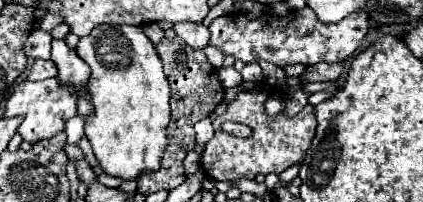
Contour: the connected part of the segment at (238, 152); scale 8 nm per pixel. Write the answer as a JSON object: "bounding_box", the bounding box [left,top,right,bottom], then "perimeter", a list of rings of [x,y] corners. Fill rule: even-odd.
{"bounding_box":[202,87,316,181],"perimeter":[[[260,87],[254,91],[240,91],[234,101],[228,103],[228,111],[214,121],[214,137],[208,141],[204,153],[202,153],[202,169],[208,177],[214,181],[238,181],[238,179],[254,179],[258,173],[268,175],[268,173],[282,173],[294,163],[304,161],[306,149],[310,147],[310,141],[314,137],[316,129],[316,115],[314,107],[306,105],[298,113],[298,123],[296,119],[288,119],[282,115],[278,117],[268,117],[264,111],[264,101],[268,97],[268,89]],[[224,121],[234,121],[234,123],[244,123],[252,127],[254,135],[248,139],[232,137],[222,133],[220,125]],[[298,131],[298,137],[296,137]]]}

